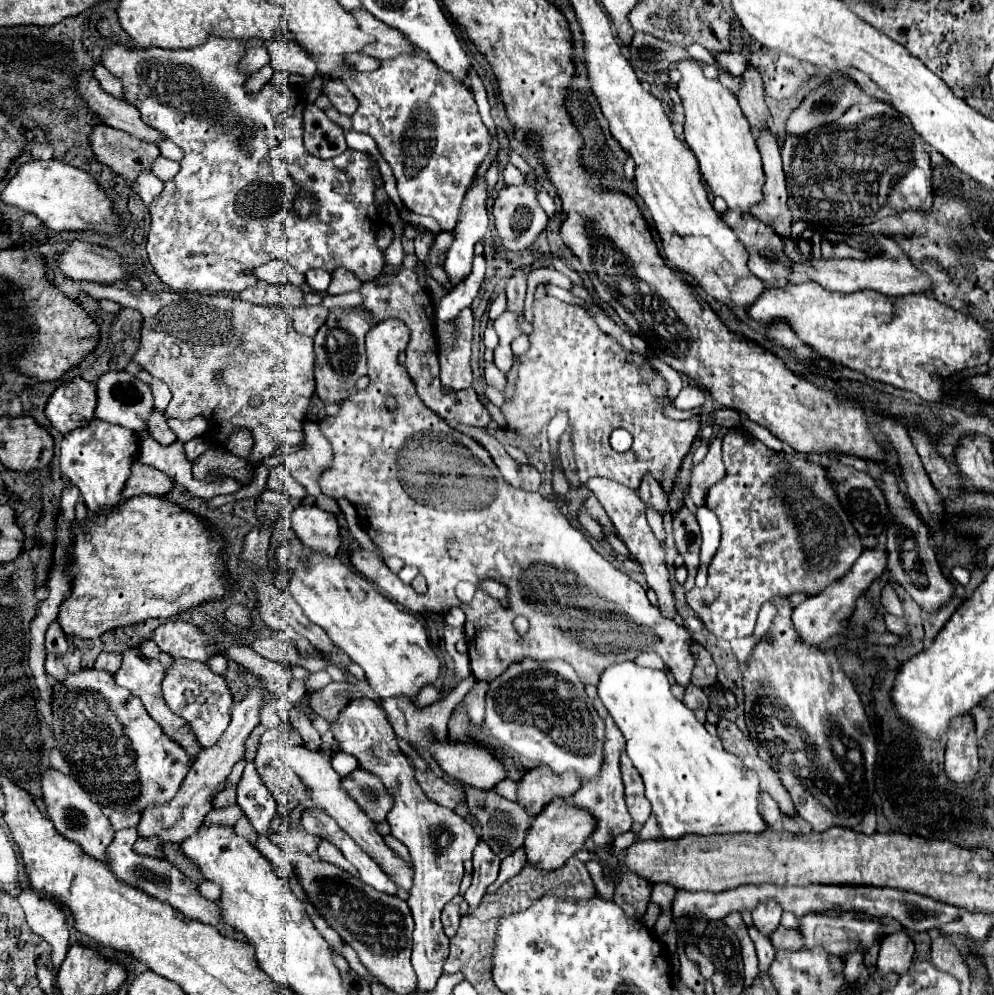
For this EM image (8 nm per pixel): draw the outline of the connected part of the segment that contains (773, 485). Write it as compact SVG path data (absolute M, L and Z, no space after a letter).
M730 428L722 439L722 460L726 476L706 494L706 506L722 524L722 542L708 566L708 584L690 590L686 602L714 636L734 640L754 632L760 606L766 600L788 598L796 592L808 596L820 594L828 584L840 580L840 576L852 568L864 548L824 466L806 460L802 454L770 450L746 430L736 428Z

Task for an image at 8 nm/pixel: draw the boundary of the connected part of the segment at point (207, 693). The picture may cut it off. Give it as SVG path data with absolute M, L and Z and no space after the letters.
M172 656L172 664L166 668L162 680L162 694L168 708L186 720L186 724L196 734L198 742L206 748L212 746L230 724L230 708L232 708L232 692L222 674L210 670L208 664L200 664L200 660L180 660Z

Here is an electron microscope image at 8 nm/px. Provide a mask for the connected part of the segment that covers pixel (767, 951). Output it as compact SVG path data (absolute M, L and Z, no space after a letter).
M754 925L748 927L747 931L756 948L759 971L766 972L775 958L774 947L769 938L760 933Z

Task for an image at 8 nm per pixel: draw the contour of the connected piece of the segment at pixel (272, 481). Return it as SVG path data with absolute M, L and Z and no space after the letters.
M276 466L268 470L268 480L266 480L268 490L276 490L282 494L288 494L294 500L302 500L306 496L306 490L290 476L286 466Z

